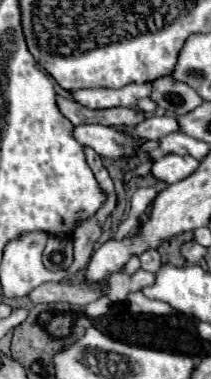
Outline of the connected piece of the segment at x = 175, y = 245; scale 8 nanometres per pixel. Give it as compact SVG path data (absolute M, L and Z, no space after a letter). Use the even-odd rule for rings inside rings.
M187 232L187 234L179 234L171 240L165 240L157 250L161 254L161 262L167 262L167 264L173 264L173 266L183 266L185 264L185 258L181 254L181 244L193 240L193 232Z

